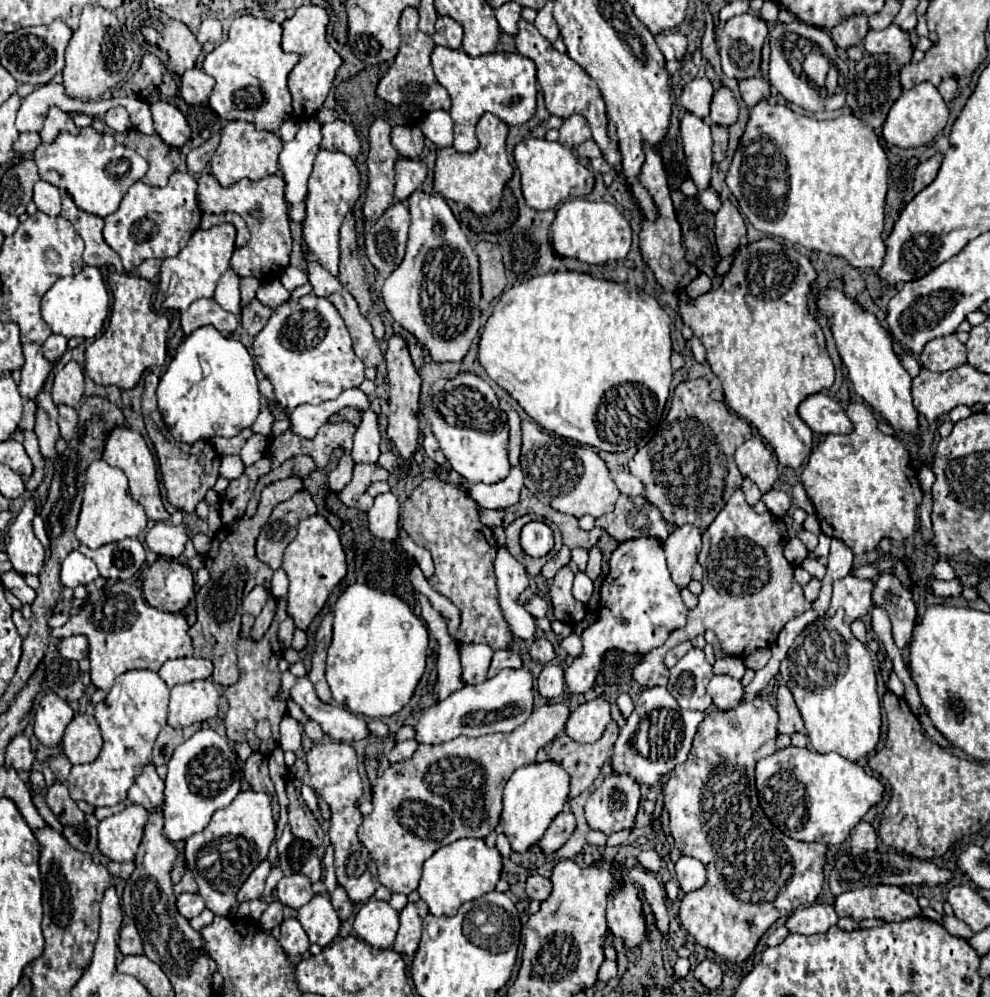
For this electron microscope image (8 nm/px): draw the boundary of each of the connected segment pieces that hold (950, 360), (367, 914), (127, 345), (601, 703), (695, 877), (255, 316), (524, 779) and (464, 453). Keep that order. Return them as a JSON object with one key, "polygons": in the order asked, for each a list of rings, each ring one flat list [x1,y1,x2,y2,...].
{"polygons":[[[956,334,930,340,922,354,920,364,932,372,946,372,966,364,966,346,956,338]],[[370,898,358,910,354,930,374,948,390,948,398,932,398,912,388,902]],[[112,272,108,276,108,286,112,286,112,314,110,314,110,322,108,328,104,330,104,334,94,340,94,344,90,344,86,348,86,374,96,382,96,384,114,384,120,390,128,390,134,388,138,384,138,380,142,378,144,370,150,366,160,366,166,360,166,332,168,332,168,318,156,314,150,304,152,304,152,292,154,292,154,284,146,282,140,276,134,274,118,274]],[[598,696,594,700,582,702,570,714,566,722,566,734,580,744,592,744,602,736,610,720,610,704]],[[680,856,674,866,674,872,676,872,676,878,684,892,694,892,706,882,704,864,690,856]],[[254,298,252,302,248,302,248,304,242,308,242,318,240,318,240,322,242,322,242,326,246,328,248,334,256,336,256,334,266,326,270,314,272,314,272,310]],[[554,760,522,766,510,776,510,780,504,786,502,824,512,850,524,852,544,836,550,822,562,812,564,804,568,802,568,792,570,776,560,764,554,764]],[[460,372,444,384,442,394,428,412,432,432,450,464,468,482,500,482,510,472,508,462,508,422,500,410,498,396,492,386,474,372]]]}

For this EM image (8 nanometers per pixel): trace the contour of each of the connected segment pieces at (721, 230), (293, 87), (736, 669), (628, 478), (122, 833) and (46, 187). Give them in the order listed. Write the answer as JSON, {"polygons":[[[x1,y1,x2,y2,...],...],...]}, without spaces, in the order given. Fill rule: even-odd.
{"polygons":[[[724,202,716,214,716,246,720,258,730,256,744,236,746,236,744,218,730,202]],[[308,4,308,6,300,6,296,10,296,14,292,18,288,18,282,28,282,50,284,52,296,52,300,56,298,64,292,68,292,72,288,74,288,90,292,94,294,100,294,114,298,118,312,118,316,114,318,108,322,108,332,80,336,76,336,70,342,64,342,58,330,48,328,40,326,40,326,26,328,26,328,14,324,8]],[[722,658,722,660,716,660,714,664,714,674,728,674,736,680,740,680,744,676,744,662,742,658]],[[628,470,618,472,618,474,614,476,614,482,616,482,618,490,620,490,622,494,626,494,626,496,642,496,642,494,644,494,642,482,640,482,636,476,632,476]],[[126,804,118,814,104,818,98,826,100,852,116,862,132,862,148,820,146,808,140,804]],[[44,180,36,182,36,186,34,186,34,202,36,202,38,210,48,216,60,214,60,190]]]}

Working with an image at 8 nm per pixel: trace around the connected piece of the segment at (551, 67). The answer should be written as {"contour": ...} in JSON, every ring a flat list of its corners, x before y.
{"contour":[[526,20,518,22,516,48,518,48,520,54,526,54,530,60,536,62,538,84,542,86,542,94,544,94,548,112,554,114,554,116,560,116,560,118,570,118,572,114,582,114,588,120,590,128,592,128,594,142,600,146,602,156,606,158,606,162,610,166,614,166,614,170,618,172,618,176,626,184,624,172,622,172,622,154,618,150,618,144,608,138,608,132,606,132,606,120,608,120,606,118,606,108,604,108,604,100,602,100,602,96,598,92,596,82,568,54,562,54,562,52,554,50,554,46,536,30,536,26,526,22]]}

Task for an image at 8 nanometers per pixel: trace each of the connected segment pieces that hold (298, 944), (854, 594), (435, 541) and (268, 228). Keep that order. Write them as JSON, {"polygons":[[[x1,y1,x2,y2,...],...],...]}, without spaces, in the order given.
{"polygons":[[[284,918,280,924,280,940,278,940,288,954,304,954,310,948,310,940,298,922,298,918]],[[852,575,834,581,832,602,826,616,832,618,842,608,846,624,850,624,856,618,864,618,870,612,873,589,874,583,871,580]],[[428,478,424,480,404,502,402,510,402,528,406,534,418,544,432,552,432,560,436,566,434,578,428,580,430,586,434,586,442,596,450,598,462,612,462,624,456,634,458,642,482,642,492,646,492,650,510,648,512,644,512,632,502,616,500,604,498,604,498,590,496,590,496,576,494,576,494,556,496,556,496,540,488,526,484,526,478,518,478,504,466,496,456,486,440,480,440,478]],[[202,174,198,178,198,206,202,212,212,212,212,214,236,212,246,220,246,224,252,232,252,240,244,248,234,250,234,256,230,260,230,266,238,276,274,280,288,266,292,238,290,238,288,204,284,200,282,176,274,174,274,176,266,176,262,180,256,180,256,182,240,180,234,186,222,188,212,174]]]}

